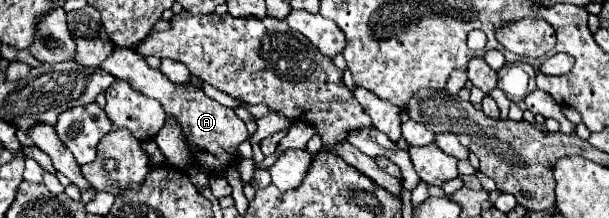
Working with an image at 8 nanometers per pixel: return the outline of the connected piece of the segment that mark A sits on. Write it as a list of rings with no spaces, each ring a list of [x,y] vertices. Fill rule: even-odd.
[[[114,46],[112,54],[100,64],[100,68],[110,72],[112,76],[116,76],[118,80],[128,80],[134,90],[158,100],[164,106],[166,114],[176,116],[182,124],[182,132],[186,136],[186,142],[190,146],[194,160],[198,164],[202,164],[206,170],[210,170],[212,174],[220,174],[230,164],[236,162],[236,158],[238,158],[236,148],[238,148],[238,144],[248,140],[248,130],[246,130],[246,124],[234,114],[232,108],[218,104],[216,100],[208,98],[202,90],[194,88],[192,84],[178,86],[178,84],[170,82],[160,70],[150,68],[146,64],[146,60],[130,48]]]

